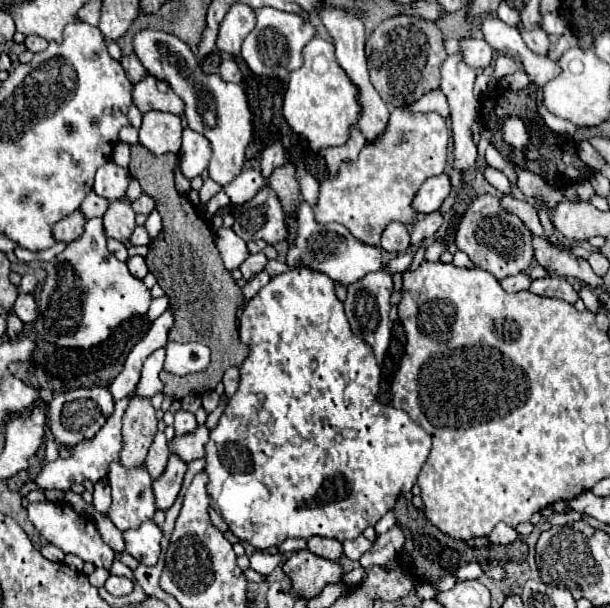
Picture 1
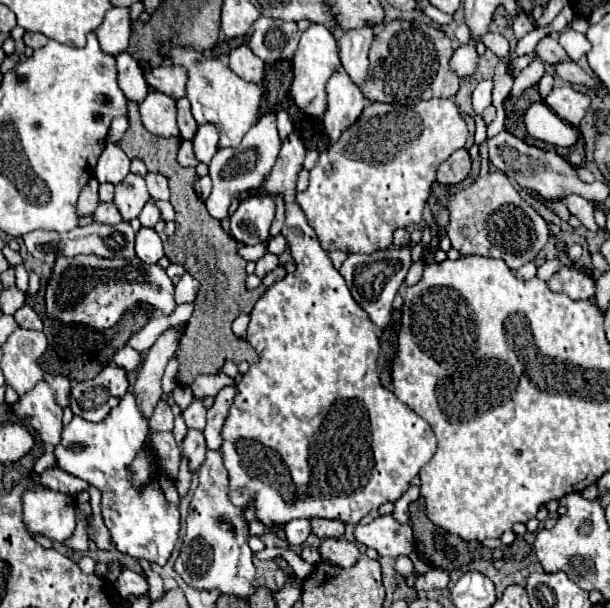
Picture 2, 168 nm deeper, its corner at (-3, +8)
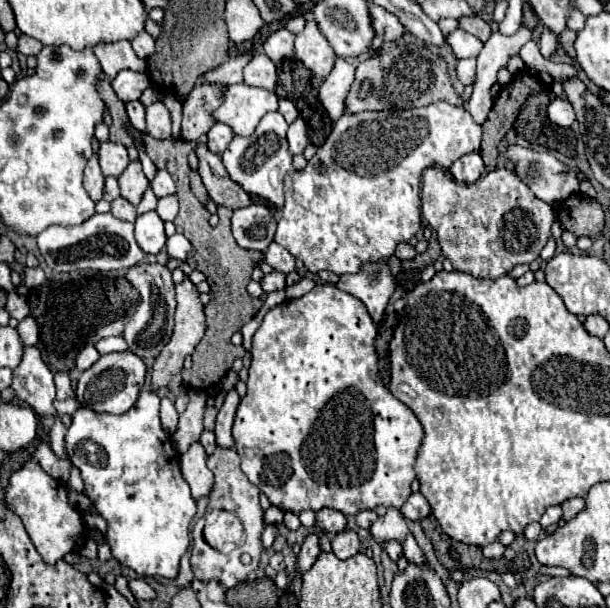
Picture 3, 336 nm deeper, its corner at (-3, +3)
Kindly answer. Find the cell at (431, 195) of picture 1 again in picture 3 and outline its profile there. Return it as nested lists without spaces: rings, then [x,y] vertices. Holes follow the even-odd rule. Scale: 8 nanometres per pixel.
[[[467,153],[463,155],[461,159],[457,159],[453,165],[451,165],[451,175],[457,179],[457,181],[465,181],[465,183],[475,183],[479,179],[479,175],[483,173],[485,165],[483,165],[483,159],[479,153]]]

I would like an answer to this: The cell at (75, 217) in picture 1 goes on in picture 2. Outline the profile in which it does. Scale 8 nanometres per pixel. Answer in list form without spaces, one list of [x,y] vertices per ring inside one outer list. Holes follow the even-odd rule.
[[[93,178],[79,194],[79,200],[77,200],[77,214],[83,218],[83,216],[89,216],[95,212],[95,208],[99,206],[99,198],[97,198],[97,188],[99,188],[99,182]]]

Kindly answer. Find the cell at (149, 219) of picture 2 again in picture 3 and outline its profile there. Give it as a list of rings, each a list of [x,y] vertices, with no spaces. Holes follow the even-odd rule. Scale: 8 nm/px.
[[[167,195],[167,197],[161,197],[159,203],[157,203],[157,209],[159,217],[163,221],[173,221],[177,217],[177,211],[179,211],[179,201],[177,201],[177,195]]]

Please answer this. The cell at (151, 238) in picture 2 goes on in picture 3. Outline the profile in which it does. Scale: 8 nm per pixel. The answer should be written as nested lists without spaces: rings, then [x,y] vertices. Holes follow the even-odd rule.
[[[147,211],[137,217],[135,239],[137,239],[139,247],[151,255],[157,255],[165,247],[167,235],[163,229],[163,221],[159,219],[159,215],[155,211]]]

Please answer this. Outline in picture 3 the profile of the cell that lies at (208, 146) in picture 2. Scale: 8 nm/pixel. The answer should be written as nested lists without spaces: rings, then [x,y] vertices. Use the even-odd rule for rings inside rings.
[[[215,123],[211,129],[209,129],[209,143],[207,147],[213,151],[213,153],[223,153],[227,149],[227,145],[231,143],[233,139],[233,131],[231,127],[227,127],[225,123]]]

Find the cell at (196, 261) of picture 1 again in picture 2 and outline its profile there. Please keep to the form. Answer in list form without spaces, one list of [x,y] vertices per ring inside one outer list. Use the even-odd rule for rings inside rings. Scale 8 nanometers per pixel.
[[[129,102],[129,130],[121,138],[123,152],[133,160],[139,158],[149,172],[153,172],[153,166],[159,174],[163,174],[169,180],[171,190],[171,204],[175,208],[175,234],[169,236],[163,242],[165,256],[173,262],[185,268],[193,278],[201,282],[201,288],[197,292],[197,298],[193,302],[195,310],[193,316],[183,332],[183,338],[179,338],[179,350],[175,352],[175,358],[179,362],[177,382],[181,386],[187,386],[193,382],[193,376],[197,374],[215,374],[221,370],[221,366],[227,360],[233,360],[235,364],[247,360],[249,364],[257,362],[257,352],[239,336],[233,334],[231,322],[243,314],[243,310],[251,310],[257,296],[265,292],[263,286],[255,290],[245,288],[245,260],[237,254],[237,244],[223,232],[221,222],[211,218],[207,214],[207,208],[203,200],[195,194],[193,182],[195,182],[195,170],[193,168],[181,168],[175,160],[179,138],[159,138],[147,132],[141,124],[139,106],[135,102]]]

